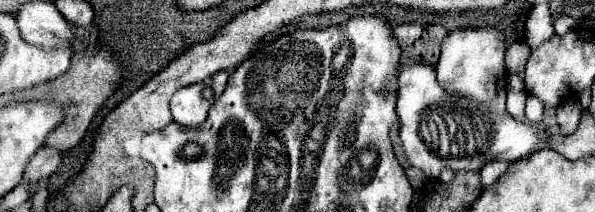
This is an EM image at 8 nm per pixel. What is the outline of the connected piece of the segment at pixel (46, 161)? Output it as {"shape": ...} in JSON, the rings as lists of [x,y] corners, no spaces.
{"shape":[[[40,147],[36,151],[36,155],[28,161],[22,179],[26,183],[36,183],[40,179],[46,179],[46,177],[50,177],[58,169],[60,161],[62,161],[62,153],[58,153],[52,147]]]}

